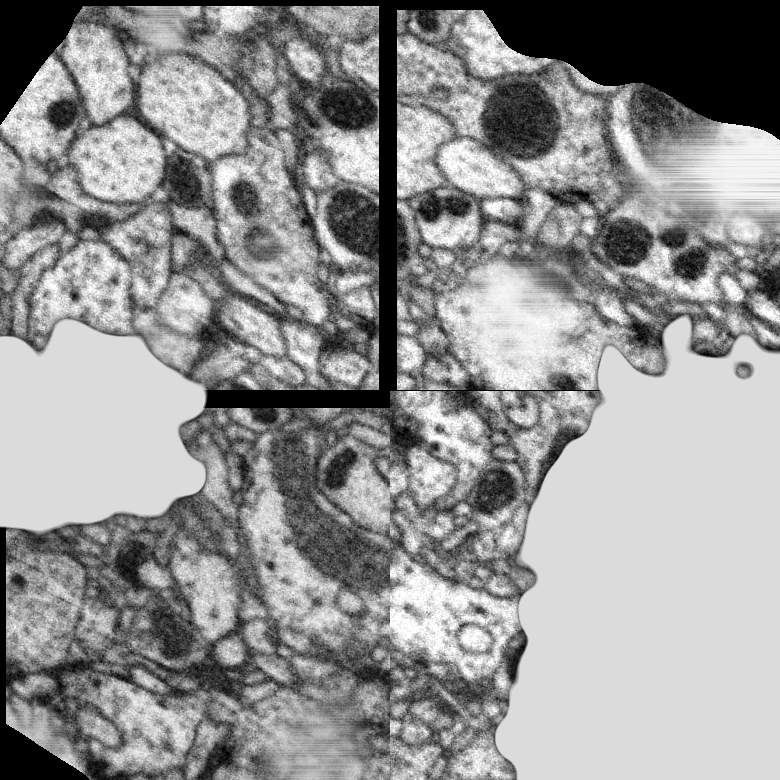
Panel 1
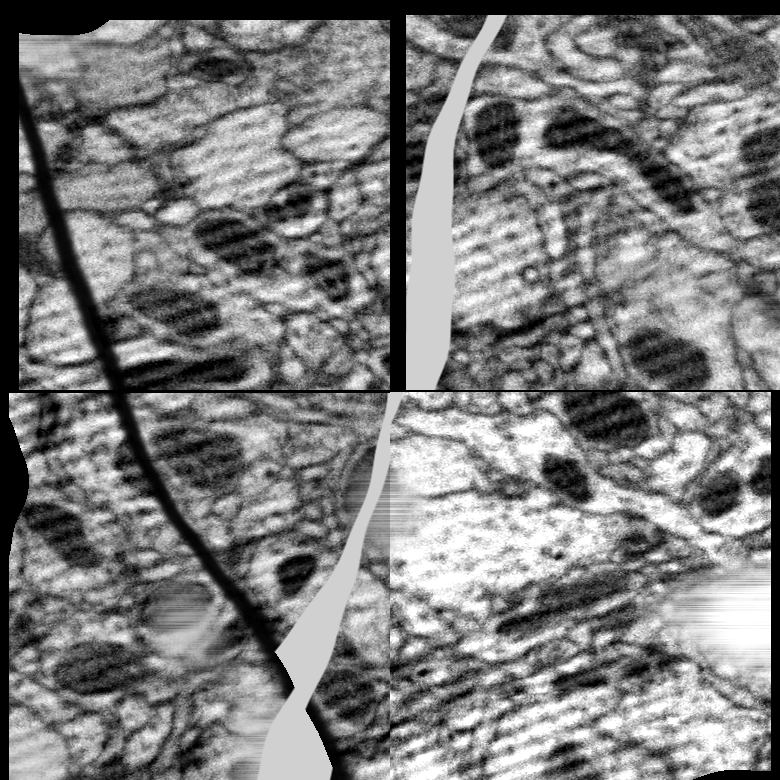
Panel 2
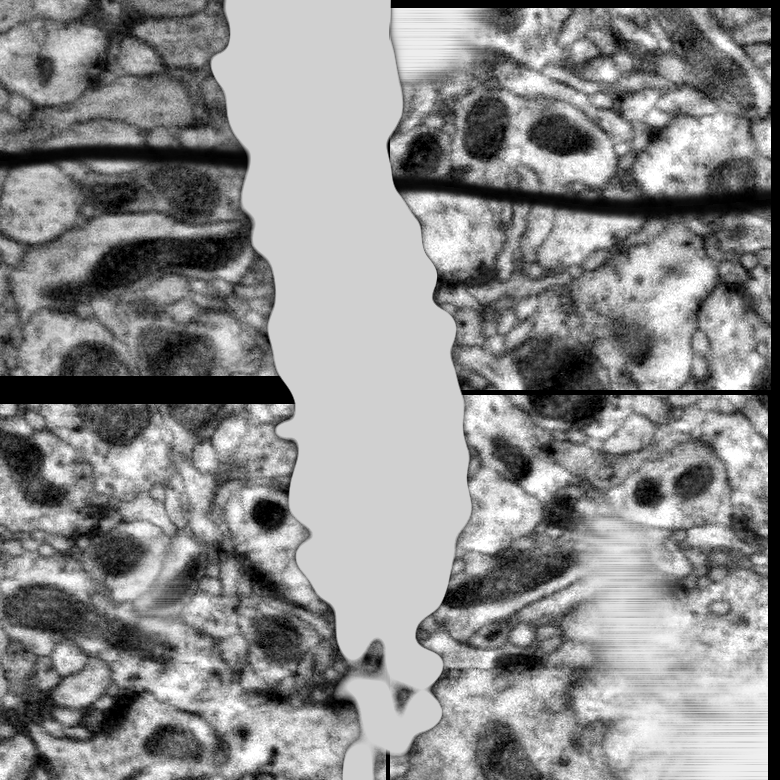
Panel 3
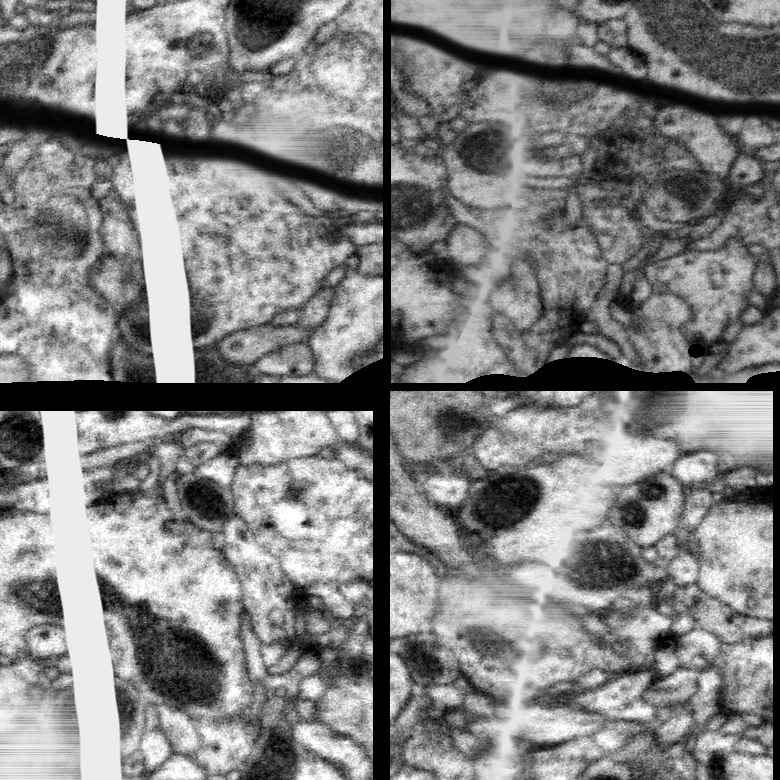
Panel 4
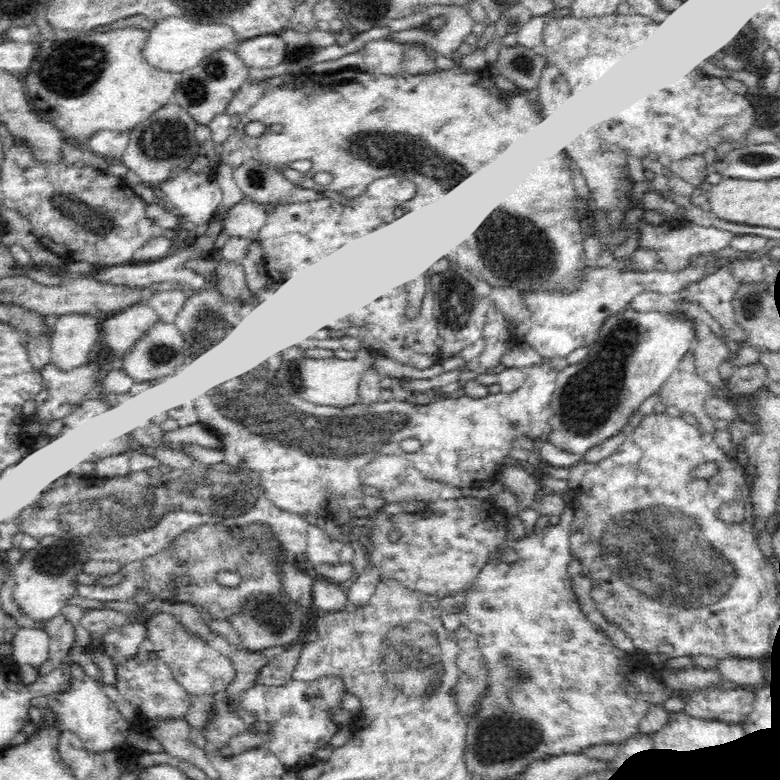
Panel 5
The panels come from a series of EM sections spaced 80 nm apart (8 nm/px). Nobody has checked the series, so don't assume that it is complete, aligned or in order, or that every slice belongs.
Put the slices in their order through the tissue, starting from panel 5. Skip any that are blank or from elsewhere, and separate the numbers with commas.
5, 4, 1, 2, 3

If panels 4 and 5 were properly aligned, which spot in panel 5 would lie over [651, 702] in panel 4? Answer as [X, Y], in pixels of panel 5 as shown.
[207, 272]

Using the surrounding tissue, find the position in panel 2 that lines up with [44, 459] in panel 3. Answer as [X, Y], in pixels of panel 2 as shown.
[86, 525]

